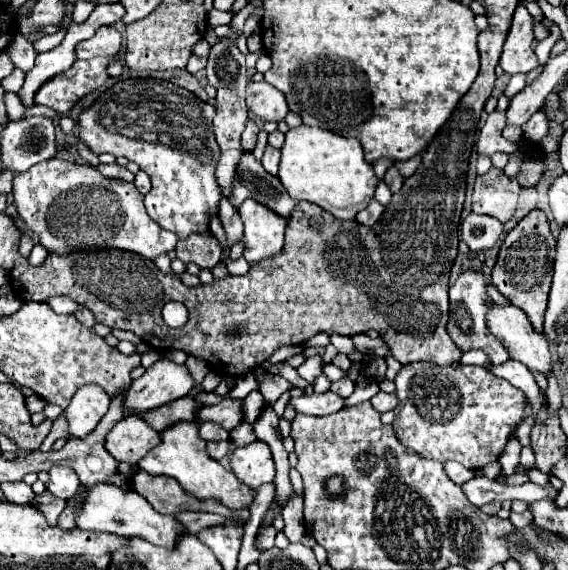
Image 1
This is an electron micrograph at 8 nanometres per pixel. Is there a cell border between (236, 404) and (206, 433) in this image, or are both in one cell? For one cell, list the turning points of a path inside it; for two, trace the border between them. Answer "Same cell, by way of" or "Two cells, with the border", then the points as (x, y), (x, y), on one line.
Two cells, with the border (199, 422), (219, 423), (221, 427), (224, 427), (228, 432), (230, 432)

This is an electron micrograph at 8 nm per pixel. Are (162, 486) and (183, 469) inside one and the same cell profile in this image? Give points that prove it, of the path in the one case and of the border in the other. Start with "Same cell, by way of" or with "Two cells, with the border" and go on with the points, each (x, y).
Two cells, with the border (137, 467), (143, 468), (151, 475), (166, 475), (167, 477), (177, 479), (180, 486), (186, 491), (186, 494), (199, 501), (215, 500), (224, 506)

